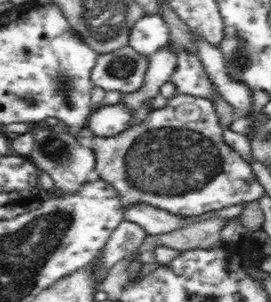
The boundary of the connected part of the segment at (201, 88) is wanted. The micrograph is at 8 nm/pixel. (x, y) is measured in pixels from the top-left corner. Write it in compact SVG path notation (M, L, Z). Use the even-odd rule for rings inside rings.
M170 45L169 48L178 57L178 66L174 68L174 74L170 78L177 92L211 100L213 85L198 56L182 50L182 47Z

